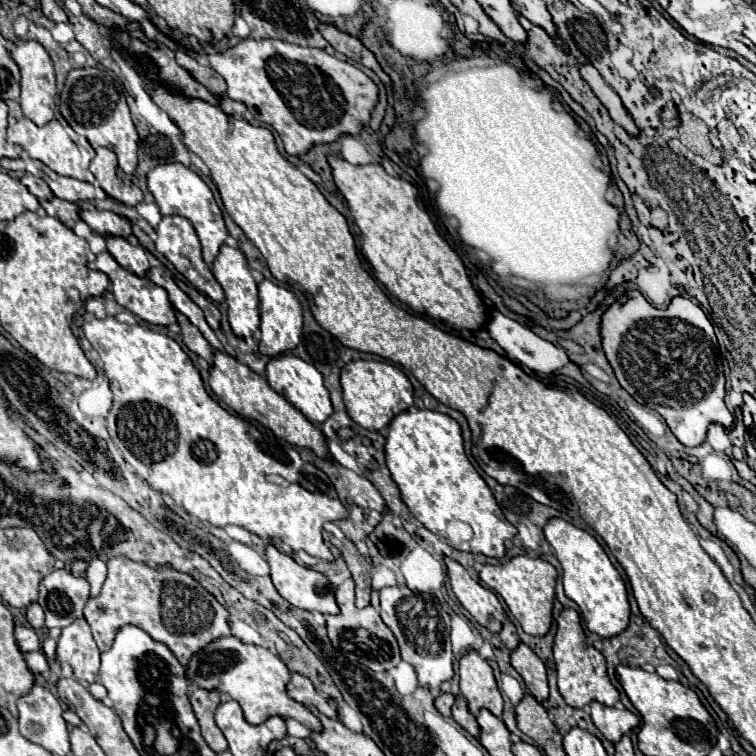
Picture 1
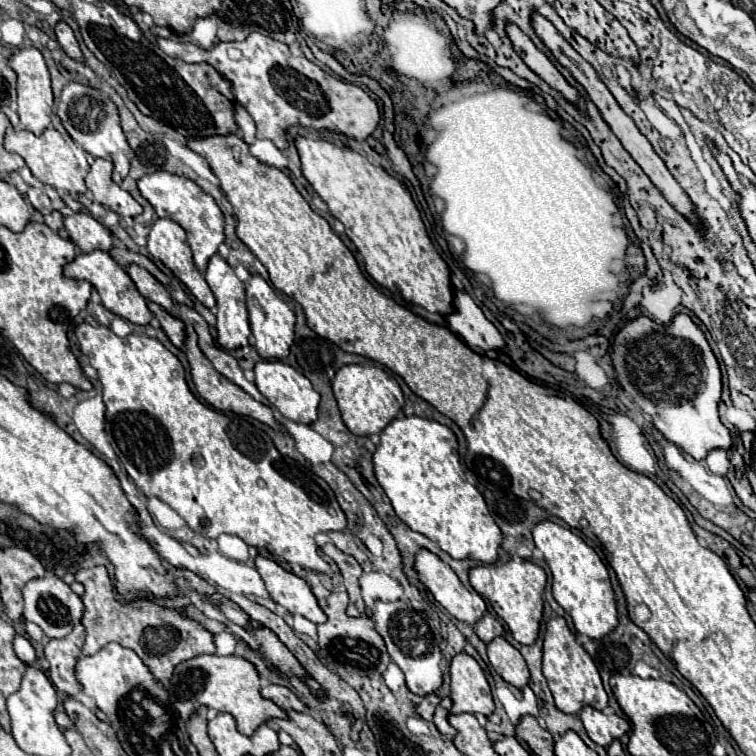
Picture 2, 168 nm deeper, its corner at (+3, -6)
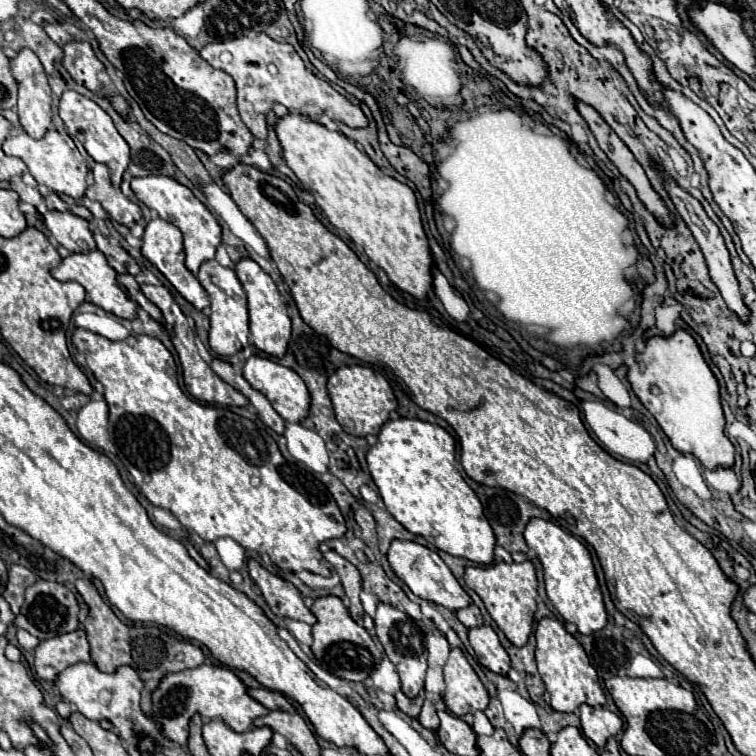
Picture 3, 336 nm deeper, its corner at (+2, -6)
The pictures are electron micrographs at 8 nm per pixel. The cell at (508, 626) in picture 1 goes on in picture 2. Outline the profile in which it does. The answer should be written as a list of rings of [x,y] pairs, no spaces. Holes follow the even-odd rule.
[[[487,614],[487,616],[481,618],[481,622],[475,624],[475,632],[477,632],[477,636],[479,636],[485,644],[489,644],[489,642],[493,642],[497,636],[503,636],[503,626],[501,626],[491,614]]]

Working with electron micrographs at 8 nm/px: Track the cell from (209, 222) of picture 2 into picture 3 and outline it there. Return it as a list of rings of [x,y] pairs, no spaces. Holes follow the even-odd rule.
[[[146,176],[146,178],[134,178],[132,180],[132,192],[136,194],[136,198],[156,210],[160,214],[160,218],[172,222],[176,228],[180,228],[180,232],[184,234],[184,254],[186,254],[186,268],[196,274],[200,264],[206,260],[214,258],[216,246],[222,240],[222,228],[218,224],[218,220],[214,218],[214,214],[192,194],[192,190],[188,190],[186,186],[178,184],[174,178],[168,176]]]

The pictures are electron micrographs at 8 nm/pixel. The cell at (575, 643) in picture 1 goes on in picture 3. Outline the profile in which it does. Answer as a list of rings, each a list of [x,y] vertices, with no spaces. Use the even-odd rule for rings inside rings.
[[[542,618],[536,628],[536,664],[544,680],[546,692],[550,694],[550,704],[558,712],[574,712],[580,704],[604,706],[606,696],[598,682],[598,674],[592,668],[580,642],[566,632],[564,624],[554,618]]]

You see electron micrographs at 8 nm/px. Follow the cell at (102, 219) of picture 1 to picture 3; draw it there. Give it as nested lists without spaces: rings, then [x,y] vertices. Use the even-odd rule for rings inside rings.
[[[52,210],[46,212],[46,216],[40,214],[40,220],[48,228],[48,232],[58,240],[58,244],[68,248],[70,252],[88,252],[96,248],[90,224],[84,218],[74,216],[70,212]]]

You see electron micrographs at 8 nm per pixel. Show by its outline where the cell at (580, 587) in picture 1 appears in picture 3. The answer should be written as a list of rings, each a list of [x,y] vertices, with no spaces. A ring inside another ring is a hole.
[[[530,518],[524,530],[524,540],[542,562],[546,594],[554,608],[560,612],[560,616],[566,622],[576,624],[580,634],[590,634],[590,630],[602,630],[608,622],[608,614],[602,602],[602,592],[588,548],[554,522],[542,518]]]

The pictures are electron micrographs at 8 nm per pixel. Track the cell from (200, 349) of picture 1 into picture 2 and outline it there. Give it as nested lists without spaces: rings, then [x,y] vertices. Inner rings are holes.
[[[149,302],[149,308],[151,308],[151,312],[155,314],[155,318],[161,322],[161,328],[165,330],[165,334],[169,336],[169,340],[171,340],[177,348],[183,348],[183,346],[185,346],[185,338],[187,338],[187,334],[185,334],[185,322],[179,320],[177,316],[169,314],[165,308],[161,308],[161,306],[155,304],[155,302]]]

